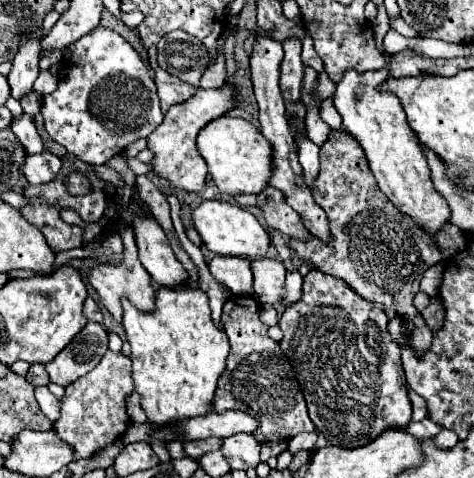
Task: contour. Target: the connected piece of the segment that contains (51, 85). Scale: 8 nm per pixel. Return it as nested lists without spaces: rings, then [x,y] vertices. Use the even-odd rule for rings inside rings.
[[[40,71],[40,75],[36,77],[36,85],[34,85],[34,91],[36,91],[38,95],[46,95],[46,93],[52,93],[52,89],[56,89],[56,83],[58,83],[58,79],[56,79],[52,73]]]

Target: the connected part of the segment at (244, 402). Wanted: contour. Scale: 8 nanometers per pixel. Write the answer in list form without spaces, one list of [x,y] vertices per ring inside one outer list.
[[[230,297],[224,303],[222,323],[230,339],[228,367],[222,373],[214,397],[214,411],[224,413],[230,409],[244,411],[260,421],[254,437],[258,443],[292,439],[298,433],[314,431],[314,423],[306,413],[306,401],[292,371],[288,357],[280,345],[268,337],[268,327],[258,319],[258,303],[254,297]]]

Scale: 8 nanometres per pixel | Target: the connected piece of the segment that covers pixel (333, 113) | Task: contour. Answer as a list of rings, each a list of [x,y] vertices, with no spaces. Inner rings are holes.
[[[326,100],[322,103],[320,116],[331,129],[340,130],[342,128],[342,118],[336,110],[333,101]]]

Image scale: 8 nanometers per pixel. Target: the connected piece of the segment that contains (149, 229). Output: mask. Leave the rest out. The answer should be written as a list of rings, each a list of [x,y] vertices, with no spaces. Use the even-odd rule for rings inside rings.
[[[154,217],[136,219],[132,229],[136,235],[140,263],[150,273],[152,281],[160,287],[182,287],[188,281],[188,273],[174,257],[162,227]]]

